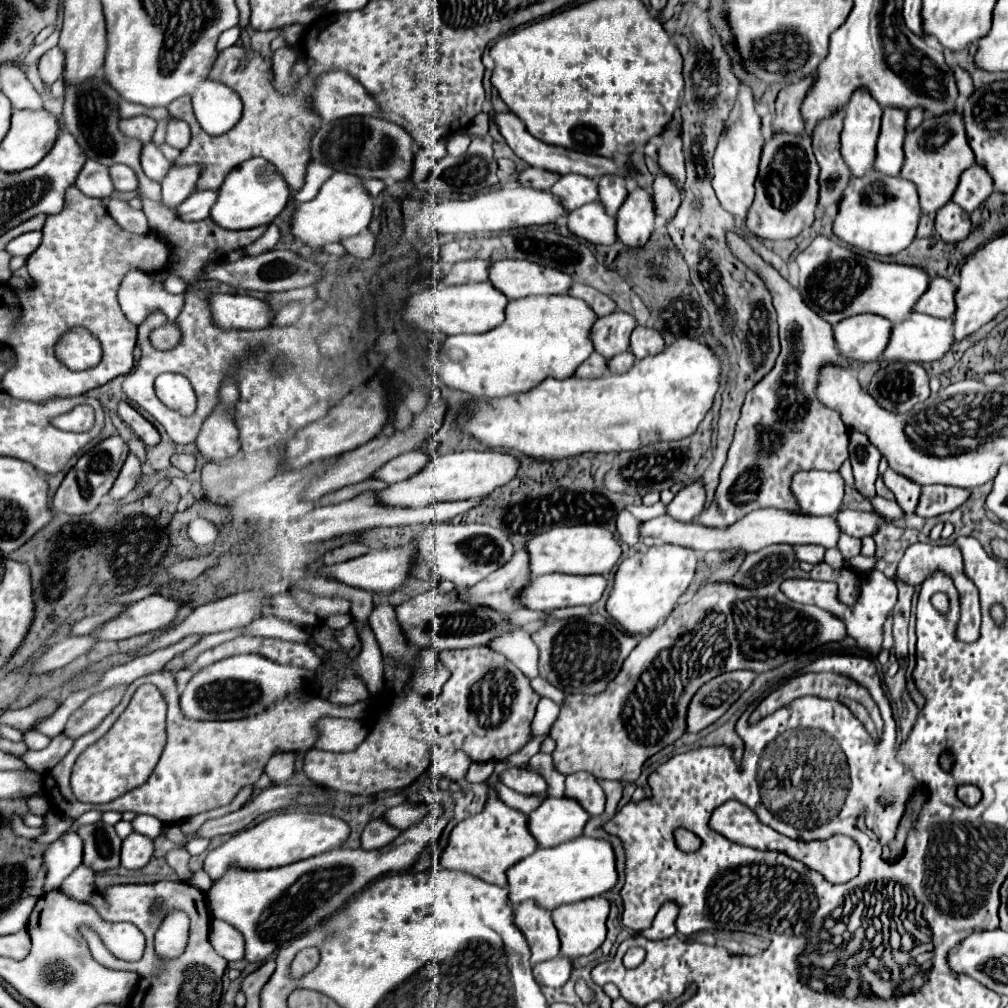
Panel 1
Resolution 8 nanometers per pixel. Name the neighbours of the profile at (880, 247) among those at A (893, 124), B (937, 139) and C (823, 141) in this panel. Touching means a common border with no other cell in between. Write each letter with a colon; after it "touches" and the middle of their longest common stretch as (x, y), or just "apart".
A: touches (884, 174)
B: touches (915, 189)
C: touches (847, 186)

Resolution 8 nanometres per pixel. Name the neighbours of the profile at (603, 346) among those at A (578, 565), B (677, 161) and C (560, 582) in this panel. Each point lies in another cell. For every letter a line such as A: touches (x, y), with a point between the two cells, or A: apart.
A: apart
B: apart
C: apart

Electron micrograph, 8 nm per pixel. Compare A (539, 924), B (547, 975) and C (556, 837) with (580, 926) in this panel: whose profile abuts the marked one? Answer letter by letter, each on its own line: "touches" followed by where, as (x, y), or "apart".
A: touches (557, 932)
B: touches (566, 957)
C: apart

